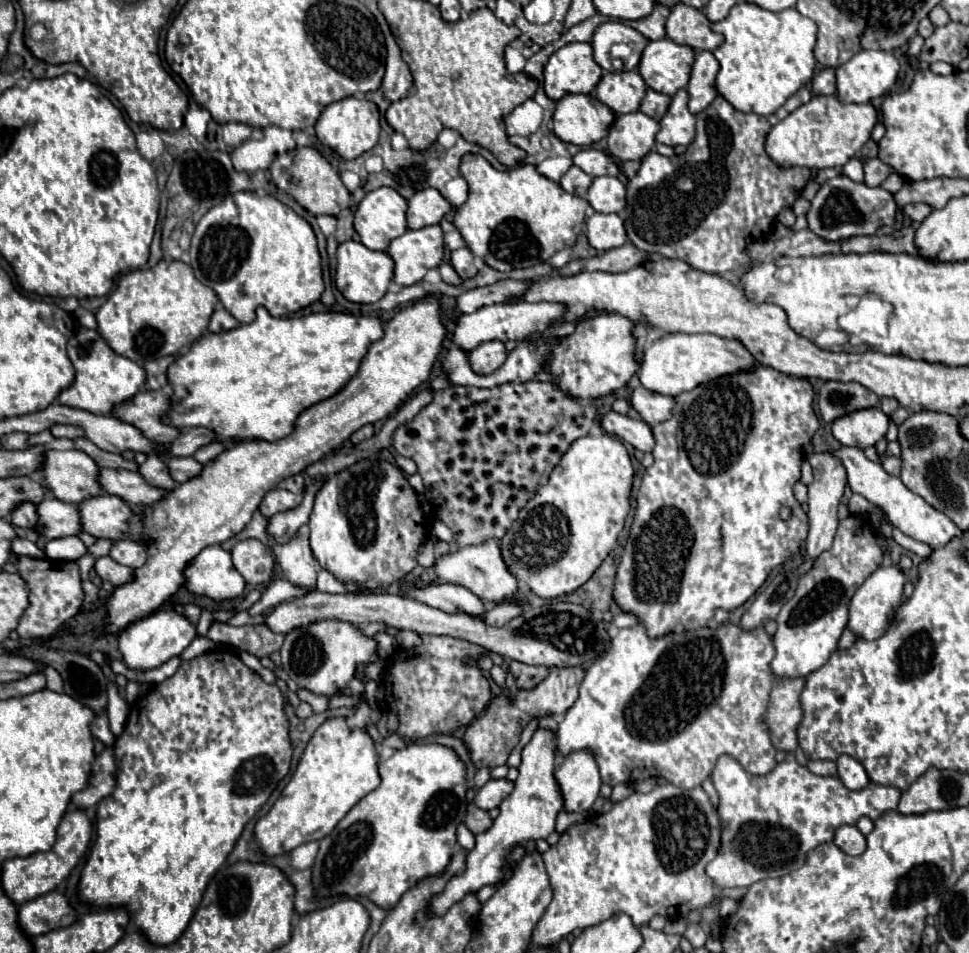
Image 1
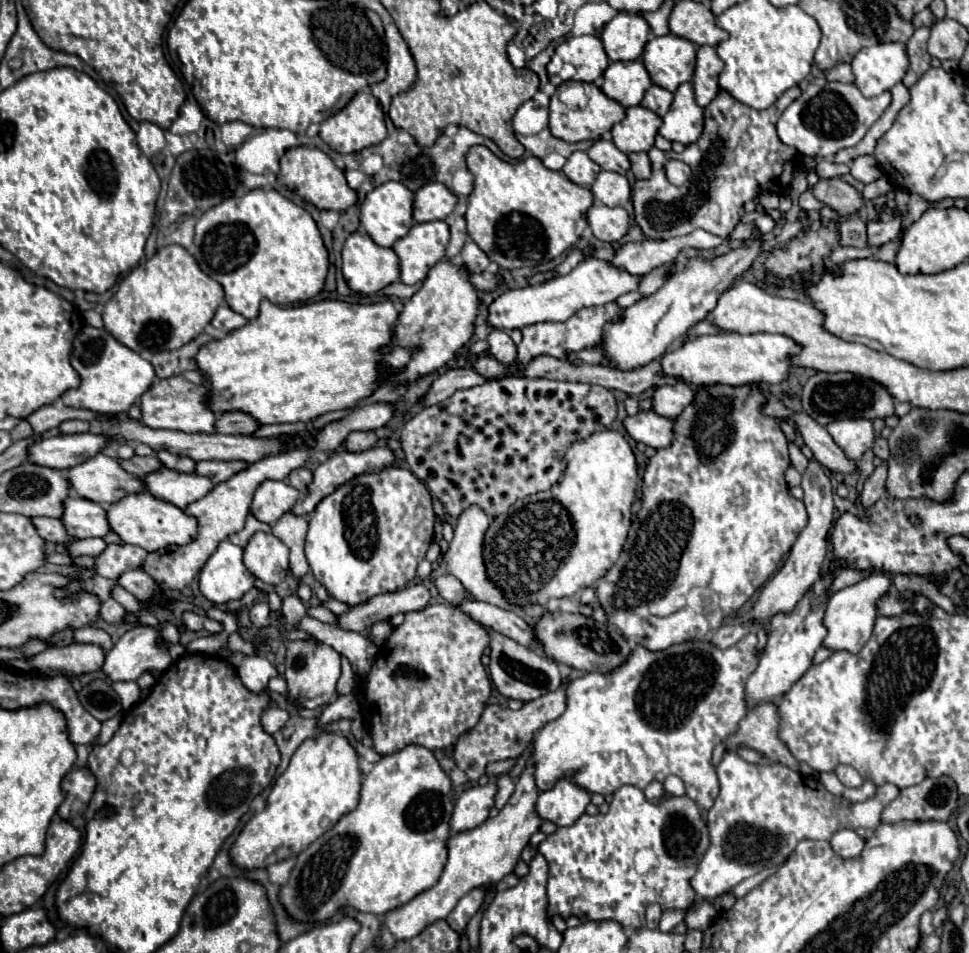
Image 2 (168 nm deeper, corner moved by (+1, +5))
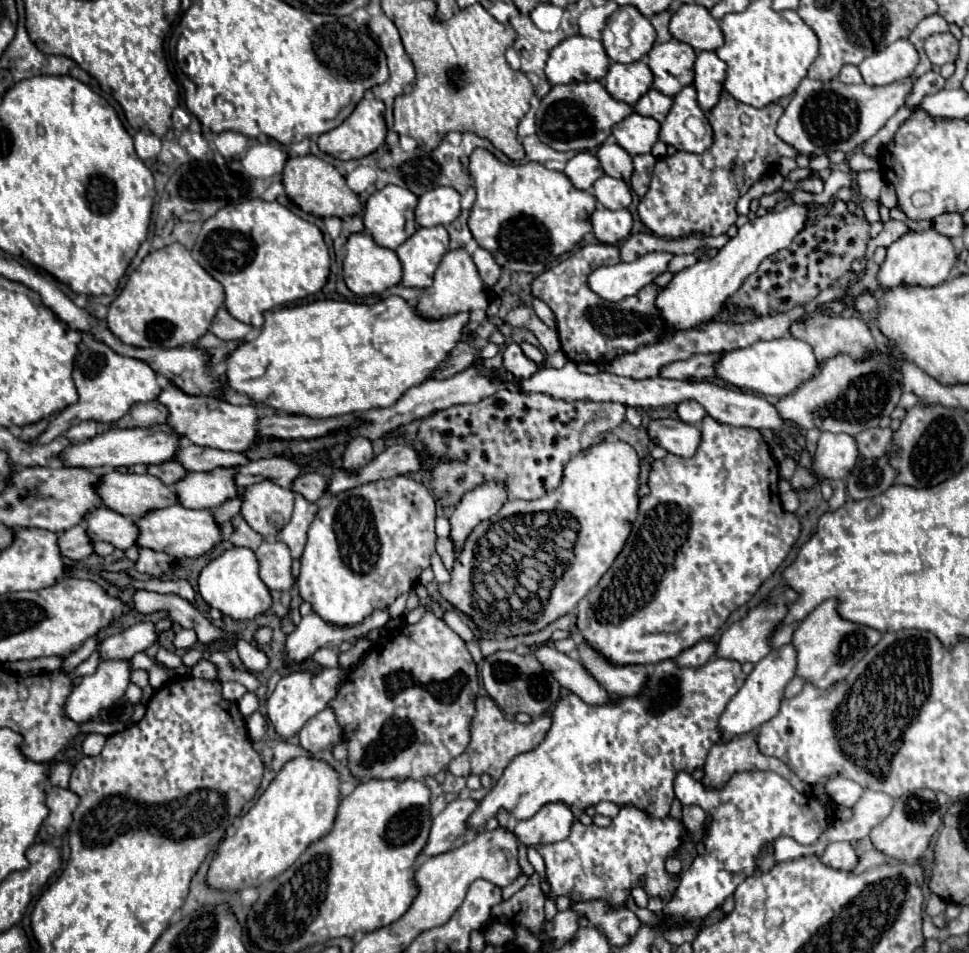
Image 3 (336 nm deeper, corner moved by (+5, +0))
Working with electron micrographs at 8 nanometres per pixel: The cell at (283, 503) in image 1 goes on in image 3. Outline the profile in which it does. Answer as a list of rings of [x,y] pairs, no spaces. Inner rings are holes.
[[[254,483],[252,487],[246,487],[242,491],[242,517],[246,519],[246,523],[260,535],[268,537],[268,535],[276,535],[292,517],[292,507],[294,507],[294,491],[290,489],[282,489],[276,483]]]

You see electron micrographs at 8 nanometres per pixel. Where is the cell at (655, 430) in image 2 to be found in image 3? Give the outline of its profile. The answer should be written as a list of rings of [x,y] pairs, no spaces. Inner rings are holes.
[[[672,419],[650,421],[648,433],[668,453],[680,455],[686,459],[692,457],[700,445],[700,429],[696,425],[688,425],[684,421],[672,421]]]

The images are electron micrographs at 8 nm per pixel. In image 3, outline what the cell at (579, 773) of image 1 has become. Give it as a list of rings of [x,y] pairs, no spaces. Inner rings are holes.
[[[548,803],[534,817],[518,821],[512,833],[516,835],[518,843],[526,847],[538,847],[566,839],[572,823],[574,817],[564,803]]]

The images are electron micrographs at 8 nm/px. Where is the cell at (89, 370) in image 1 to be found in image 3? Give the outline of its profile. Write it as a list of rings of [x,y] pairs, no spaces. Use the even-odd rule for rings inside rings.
[[[82,335],[82,343],[78,347],[78,357],[74,361],[74,383],[80,399],[66,407],[64,411],[48,417],[48,429],[36,439],[38,443],[50,443],[54,437],[62,435],[66,429],[82,423],[82,421],[98,421],[98,423],[116,423],[120,417],[128,413],[134,403],[154,401],[160,395],[160,385],[156,383],[156,373],[142,361],[122,357],[114,353],[108,345],[92,339],[90,335]]]

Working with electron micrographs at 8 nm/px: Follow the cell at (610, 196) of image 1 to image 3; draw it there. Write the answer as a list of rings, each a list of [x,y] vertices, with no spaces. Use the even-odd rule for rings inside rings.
[[[604,175],[594,183],[594,197],[606,209],[624,209],[632,203],[632,191],[626,181],[614,179],[610,175]]]

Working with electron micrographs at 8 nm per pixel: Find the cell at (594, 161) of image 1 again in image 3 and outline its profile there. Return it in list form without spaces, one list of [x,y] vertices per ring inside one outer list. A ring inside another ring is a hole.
[[[604,143],[598,149],[598,159],[600,165],[604,167],[604,173],[610,177],[618,177],[624,181],[630,181],[634,165],[632,165],[632,157],[630,153],[626,153],[618,143]]]

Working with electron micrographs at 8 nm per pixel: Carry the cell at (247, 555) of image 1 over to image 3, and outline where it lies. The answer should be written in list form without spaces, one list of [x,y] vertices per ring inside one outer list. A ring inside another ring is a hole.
[[[264,541],[256,549],[260,561],[260,579],[272,591],[290,591],[294,585],[290,549],[280,541]]]

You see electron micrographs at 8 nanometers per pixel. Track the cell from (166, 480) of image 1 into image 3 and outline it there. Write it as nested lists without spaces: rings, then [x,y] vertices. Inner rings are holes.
[[[184,443],[176,455],[176,461],[180,461],[188,471],[212,471],[216,467],[236,467],[250,463],[244,453],[220,451],[194,443]]]

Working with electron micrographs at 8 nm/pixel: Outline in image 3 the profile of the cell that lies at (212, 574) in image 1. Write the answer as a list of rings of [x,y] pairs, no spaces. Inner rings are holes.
[[[230,547],[220,557],[210,561],[200,573],[198,591],[210,607],[216,607],[232,619],[254,619],[272,607],[270,589],[258,575],[256,553],[248,547]]]

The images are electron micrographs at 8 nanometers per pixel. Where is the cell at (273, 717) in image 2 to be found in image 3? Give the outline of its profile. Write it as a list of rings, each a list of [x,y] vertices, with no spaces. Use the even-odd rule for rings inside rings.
[[[256,711],[250,717],[246,717],[246,729],[248,729],[250,741],[260,741],[266,733],[266,719]]]

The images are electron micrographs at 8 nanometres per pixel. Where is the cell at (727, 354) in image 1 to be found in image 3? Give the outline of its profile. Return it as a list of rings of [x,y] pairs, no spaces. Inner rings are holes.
[[[796,337],[760,341],[746,349],[734,349],[734,351],[728,351],[716,363],[716,375],[726,383],[740,389],[752,389],[764,395],[772,395],[772,397],[784,397],[794,393],[802,383],[814,377],[818,369],[820,369],[820,361],[816,359],[814,349],[806,341],[800,341]]]

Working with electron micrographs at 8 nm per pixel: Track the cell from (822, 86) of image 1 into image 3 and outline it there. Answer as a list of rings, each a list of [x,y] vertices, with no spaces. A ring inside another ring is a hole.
[[[844,65],[838,77],[842,83],[862,83],[862,75],[856,65]]]

